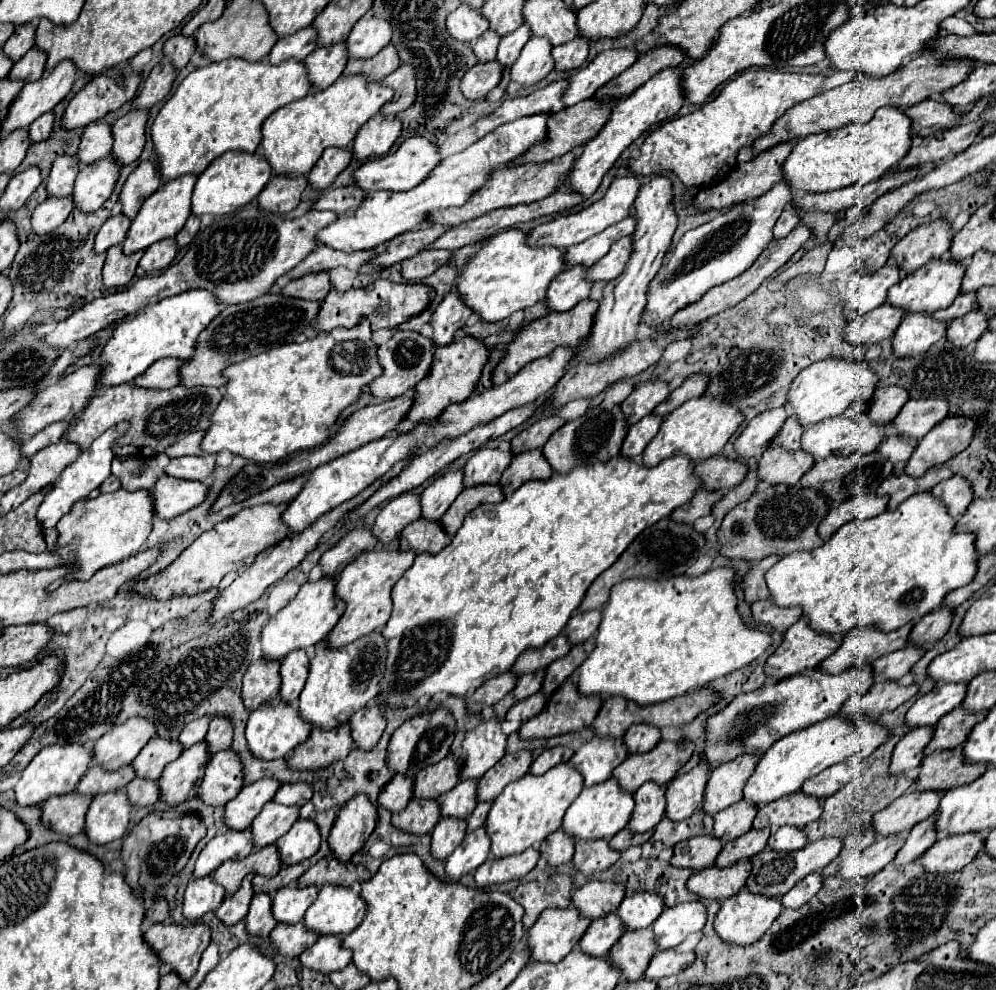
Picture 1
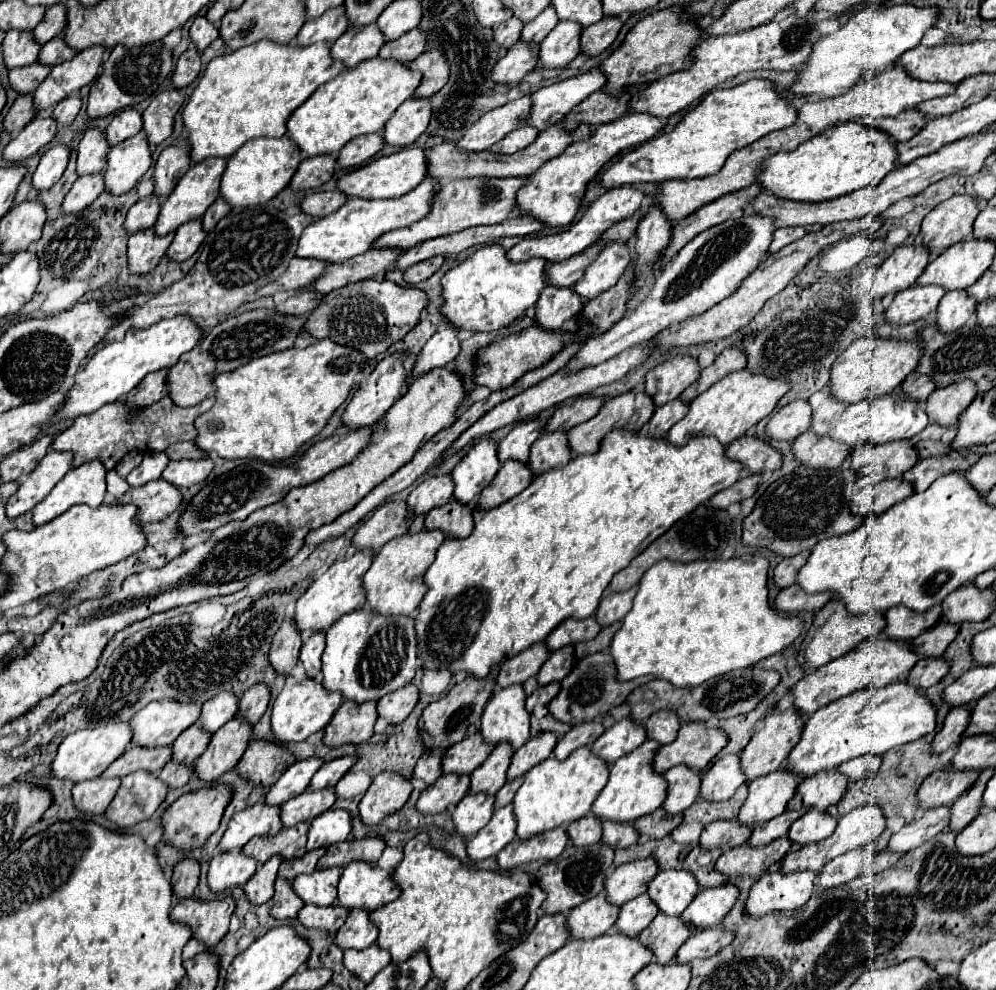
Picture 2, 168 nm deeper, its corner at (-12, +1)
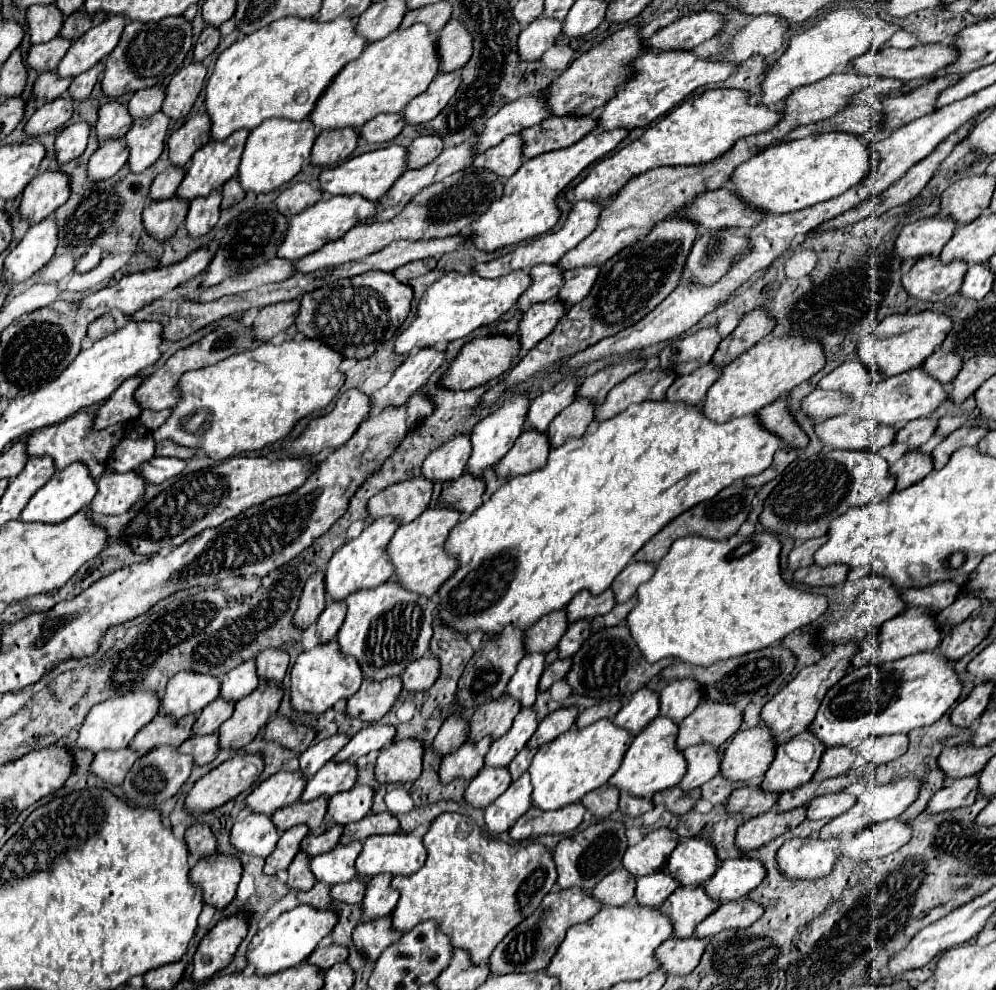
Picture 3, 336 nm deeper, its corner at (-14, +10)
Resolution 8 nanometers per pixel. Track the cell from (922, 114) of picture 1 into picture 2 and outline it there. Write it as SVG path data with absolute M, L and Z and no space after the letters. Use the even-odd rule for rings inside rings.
M905 110L895 118L865 118L861 122L867 124L869 128L885 130L897 142L907 142L909 138L913 138L923 130L923 126L927 124L927 118L919 110Z

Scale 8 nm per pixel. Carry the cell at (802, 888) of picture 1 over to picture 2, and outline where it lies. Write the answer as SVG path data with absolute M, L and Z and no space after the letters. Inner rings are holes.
M869 842L863 848L851 850L835 860L829 862L829 866L825 866L825 870L821 870L821 874L817 876L817 886L821 890L829 890L829 888L837 888L843 886L845 882L853 880L855 876L859 876L861 868L865 864L869 864L869 860L873 858L873 854L877 852L875 842Z

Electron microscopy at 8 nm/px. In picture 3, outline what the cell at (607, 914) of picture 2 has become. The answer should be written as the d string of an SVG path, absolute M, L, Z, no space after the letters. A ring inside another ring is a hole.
M619 867L611 871L611 875L603 877L603 881L599 881L599 885L591 893L603 905L627 905L627 901L631 901L635 895L635 877L631 877L627 869Z

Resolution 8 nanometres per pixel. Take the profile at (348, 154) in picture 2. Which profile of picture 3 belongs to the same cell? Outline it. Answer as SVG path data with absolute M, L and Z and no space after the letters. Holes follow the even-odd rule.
M381 113L379 117L363 125L359 133L367 143L385 143L393 141L403 127L405 127L403 113Z

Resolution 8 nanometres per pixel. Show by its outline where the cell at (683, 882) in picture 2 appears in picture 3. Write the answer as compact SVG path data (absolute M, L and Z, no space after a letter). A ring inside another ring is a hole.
M691 837L675 847L665 869L675 875L681 885L703 885L713 877L717 867L715 843L705 837Z

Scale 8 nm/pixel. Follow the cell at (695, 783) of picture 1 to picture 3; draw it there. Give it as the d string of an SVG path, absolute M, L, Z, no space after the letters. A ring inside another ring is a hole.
M755 725L753 729L739 731L721 761L721 775L731 781L747 781L763 777L775 757L777 743L771 741L767 725Z

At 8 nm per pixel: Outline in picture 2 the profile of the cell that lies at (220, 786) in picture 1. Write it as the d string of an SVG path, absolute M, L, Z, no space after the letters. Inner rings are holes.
M251 740L235 770L253 786L269 788L293 762L293 754L281 746L263 740Z

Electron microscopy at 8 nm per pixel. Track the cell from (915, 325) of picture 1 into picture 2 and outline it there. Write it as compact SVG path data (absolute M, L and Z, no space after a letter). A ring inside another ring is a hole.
M965 290L947 292L937 306L937 316L933 324L939 326L943 332L957 332L957 328L975 314L975 306L977 302L969 298Z

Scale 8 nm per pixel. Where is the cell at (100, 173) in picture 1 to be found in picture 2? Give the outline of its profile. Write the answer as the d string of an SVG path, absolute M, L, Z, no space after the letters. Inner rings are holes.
M145 134L127 138L125 142L111 148L107 156L107 166L103 172L105 190L113 196L121 196L135 188L139 178L151 166L151 150L147 146Z

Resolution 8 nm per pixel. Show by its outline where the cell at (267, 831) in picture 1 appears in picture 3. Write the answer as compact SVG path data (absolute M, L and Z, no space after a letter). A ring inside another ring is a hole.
M329 761L323 769L319 769L307 783L301 801L317 799L319 795L333 797L335 793L349 791L357 783L357 765L349 761Z

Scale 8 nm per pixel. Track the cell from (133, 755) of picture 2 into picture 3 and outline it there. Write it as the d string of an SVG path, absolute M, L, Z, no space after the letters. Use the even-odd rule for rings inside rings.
M159 713L151 723L147 723L131 741L131 749L139 755L149 753L159 745L175 745L179 747L185 739L191 737L191 729L195 725L197 715L187 715L183 719L175 719L171 715Z

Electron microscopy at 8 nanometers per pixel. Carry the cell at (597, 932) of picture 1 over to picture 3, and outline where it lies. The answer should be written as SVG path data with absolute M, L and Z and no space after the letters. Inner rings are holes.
M665 869L639 877L637 879L637 889L635 889L635 899L641 905L649 907L661 907L661 903L679 887L679 881L671 877Z

